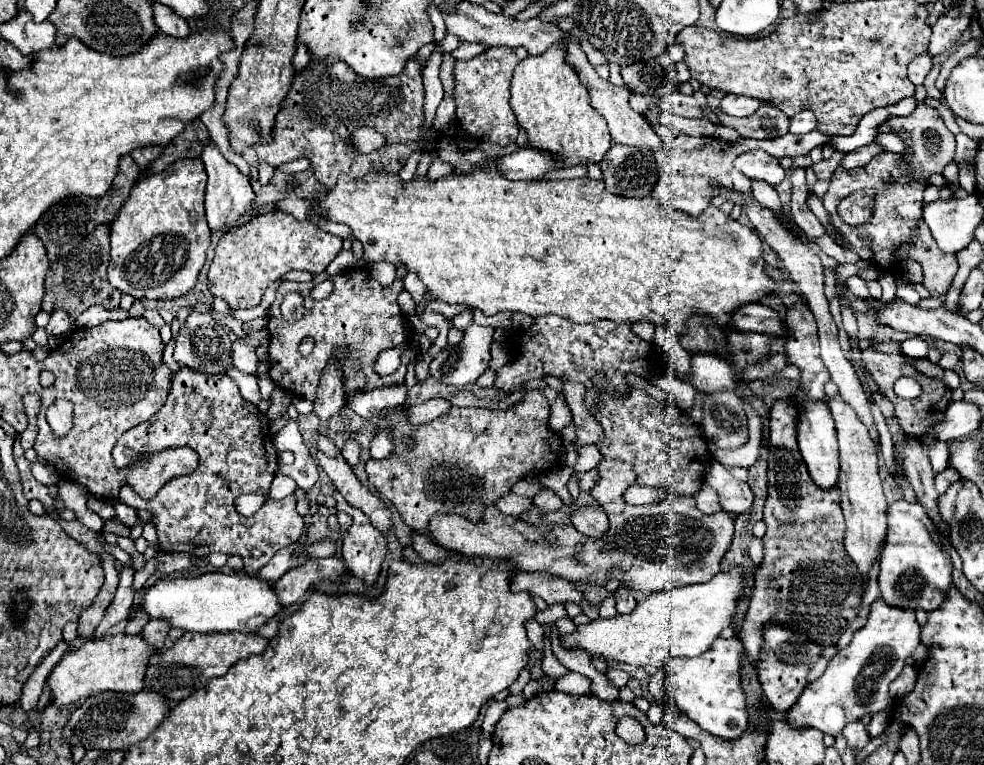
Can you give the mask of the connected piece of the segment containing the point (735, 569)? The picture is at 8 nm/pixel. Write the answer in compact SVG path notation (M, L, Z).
M732 565L706 583L650 593L632 613L616 615L612 619L600 617L588 625L580 625L576 633L562 637L562 645L566 649L584 649L592 657L616 659L640 667L652 665L656 669L662 669L674 657L698 657L710 649L724 627L734 623L738 603L744 601L750 591L748 579L750 573L746 567Z

